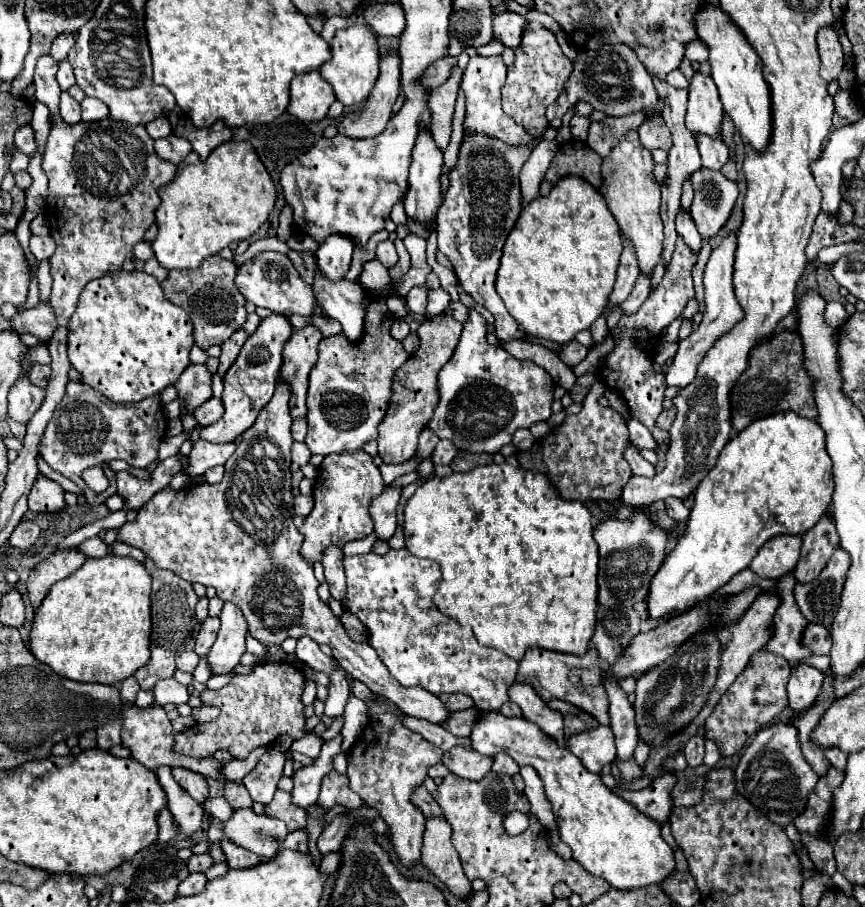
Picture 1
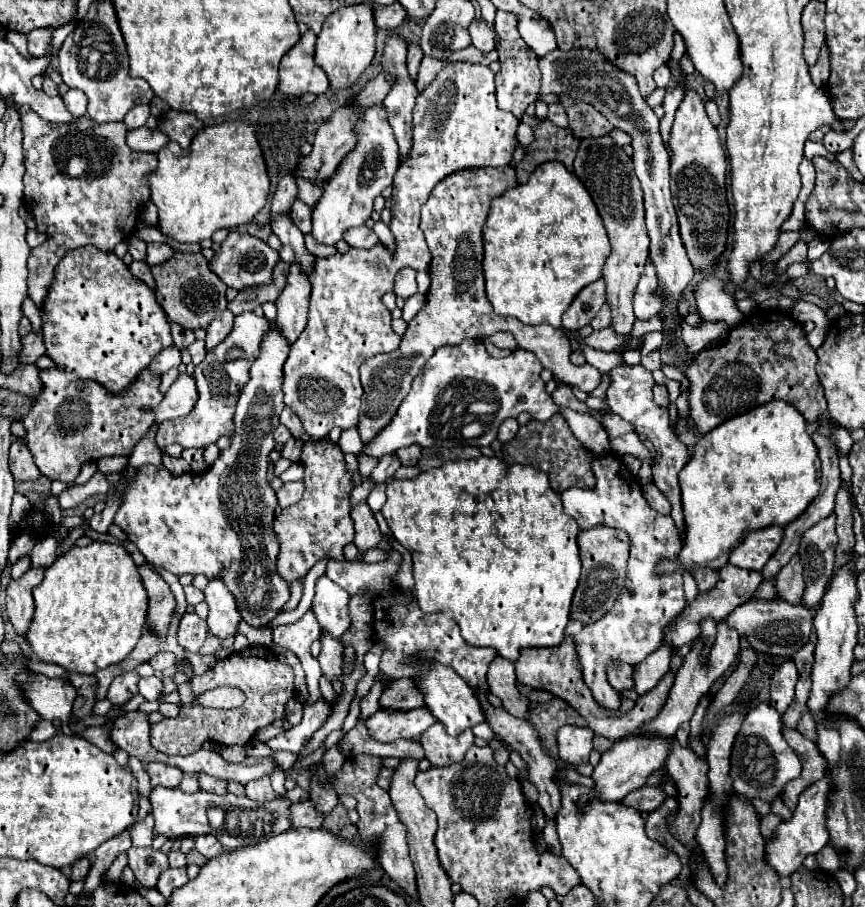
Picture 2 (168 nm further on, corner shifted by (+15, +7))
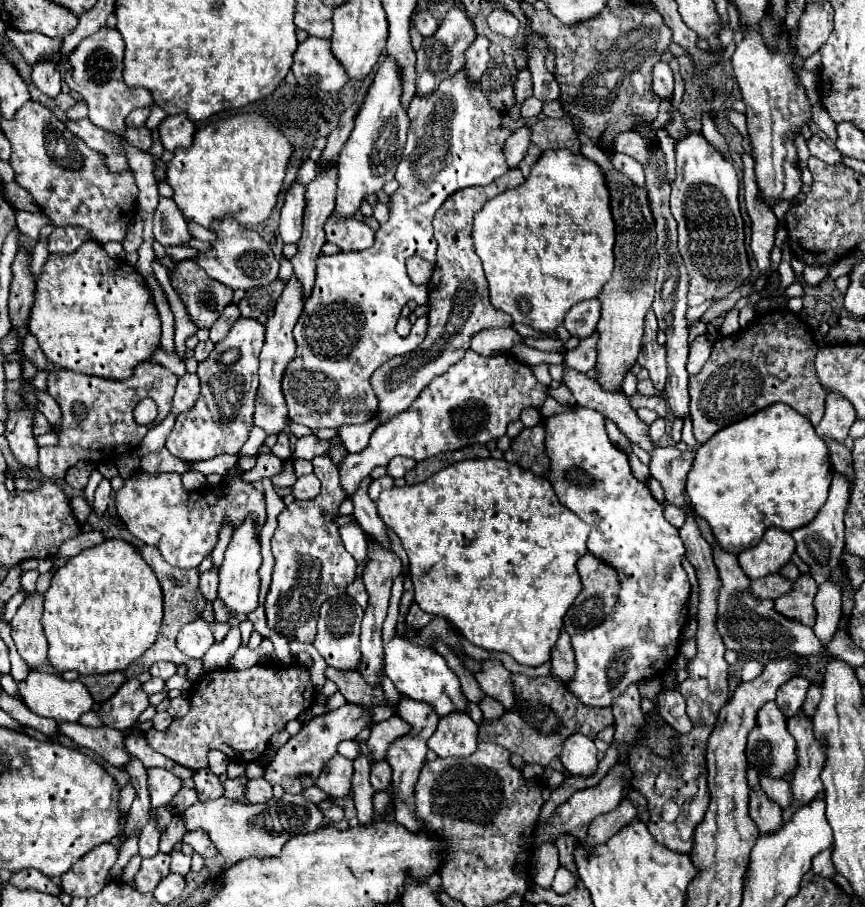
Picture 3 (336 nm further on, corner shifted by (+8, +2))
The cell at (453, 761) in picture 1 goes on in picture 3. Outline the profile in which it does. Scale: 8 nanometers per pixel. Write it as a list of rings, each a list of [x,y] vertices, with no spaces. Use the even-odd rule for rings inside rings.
[[[452,713],[438,721],[434,735],[428,739],[428,749],[438,757],[470,757],[476,751],[478,725],[468,713]]]

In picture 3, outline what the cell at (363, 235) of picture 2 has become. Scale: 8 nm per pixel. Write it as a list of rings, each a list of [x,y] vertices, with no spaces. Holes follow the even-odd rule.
[[[328,219],[326,241],[336,243],[342,251],[364,251],[374,245],[374,231],[358,219],[346,219],[342,223]]]

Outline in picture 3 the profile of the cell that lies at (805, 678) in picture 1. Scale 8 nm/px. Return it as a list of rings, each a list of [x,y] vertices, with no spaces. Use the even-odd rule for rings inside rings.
[[[794,675],[792,679],[788,679],[780,687],[780,691],[776,695],[776,705],[780,707],[780,711],[786,717],[792,717],[792,715],[796,715],[800,711],[808,687],[810,687],[810,681],[806,677],[802,677],[802,675]]]

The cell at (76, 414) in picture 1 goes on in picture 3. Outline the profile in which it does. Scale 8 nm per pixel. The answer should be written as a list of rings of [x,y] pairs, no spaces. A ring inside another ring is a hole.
[[[152,361],[140,363],[134,369],[134,375],[126,381],[76,375],[72,371],[54,367],[48,375],[48,393],[56,399],[56,403],[62,409],[62,423],[52,429],[58,435],[58,443],[52,447],[40,447],[40,459],[38,459],[40,473],[52,481],[64,481],[66,471],[80,461],[90,461],[98,465],[104,463],[106,459],[116,461],[118,457],[130,453],[142,443],[144,435],[152,427],[162,423],[162,419],[170,413],[176,383],[178,377],[172,371]],[[146,397],[156,401],[158,417],[150,425],[138,425],[132,413],[138,401]]]

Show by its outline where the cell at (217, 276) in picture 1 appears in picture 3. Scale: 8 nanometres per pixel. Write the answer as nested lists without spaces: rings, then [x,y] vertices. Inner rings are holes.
[[[194,259],[176,263],[176,271],[170,271],[170,283],[184,301],[190,321],[200,329],[210,329],[224,307],[232,303],[232,289],[210,279]]]

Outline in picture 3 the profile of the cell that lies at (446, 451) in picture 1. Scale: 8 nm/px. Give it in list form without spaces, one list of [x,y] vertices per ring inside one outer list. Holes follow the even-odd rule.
[[[396,457],[396,459],[392,459],[388,463],[388,475],[392,475],[392,477],[404,477],[410,469],[414,469],[414,465],[416,465],[416,461],[412,461],[412,459]]]

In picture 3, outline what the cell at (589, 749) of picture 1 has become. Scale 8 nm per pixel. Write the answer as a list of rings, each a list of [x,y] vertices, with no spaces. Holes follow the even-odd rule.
[[[582,733],[570,735],[564,741],[560,761],[564,763],[564,767],[570,775],[580,775],[580,777],[594,775],[596,769],[598,769],[594,741],[588,739],[586,735],[582,735]]]

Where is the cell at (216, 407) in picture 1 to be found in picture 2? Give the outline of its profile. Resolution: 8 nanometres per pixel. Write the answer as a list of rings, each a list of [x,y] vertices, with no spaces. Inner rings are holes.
[[[179,374],[179,378],[167,390],[163,402],[153,410],[157,422],[181,418],[193,410],[193,402],[197,402],[195,380],[189,374]]]

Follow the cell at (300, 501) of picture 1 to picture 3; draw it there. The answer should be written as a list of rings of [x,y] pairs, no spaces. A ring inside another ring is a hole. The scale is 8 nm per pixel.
[[[314,473],[298,477],[296,483],[294,483],[294,487],[292,487],[292,495],[298,501],[302,501],[302,499],[314,499],[318,495],[318,491],[320,491],[320,481],[318,481],[318,477]]]

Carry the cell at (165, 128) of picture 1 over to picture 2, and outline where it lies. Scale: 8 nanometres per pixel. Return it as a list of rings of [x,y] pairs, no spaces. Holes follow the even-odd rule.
[[[139,104],[131,112],[127,112],[123,122],[125,122],[125,126],[129,130],[133,130],[133,128],[139,128],[139,126],[145,126],[147,118],[149,118],[149,106],[147,104]]]

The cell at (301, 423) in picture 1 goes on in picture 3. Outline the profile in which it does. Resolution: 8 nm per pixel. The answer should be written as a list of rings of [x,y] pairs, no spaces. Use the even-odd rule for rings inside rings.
[[[286,433],[278,435],[278,443],[272,447],[272,453],[276,457],[280,457],[282,461],[286,461],[292,455],[292,447],[290,447],[290,437]]]

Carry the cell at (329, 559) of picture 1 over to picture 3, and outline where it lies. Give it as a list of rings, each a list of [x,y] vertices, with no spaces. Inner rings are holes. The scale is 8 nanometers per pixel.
[[[330,601],[320,607],[318,633],[314,647],[330,667],[348,671],[360,663],[360,623],[362,607],[348,607],[348,603],[334,607]]]

